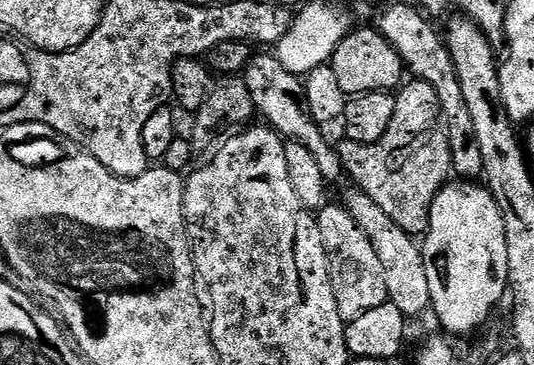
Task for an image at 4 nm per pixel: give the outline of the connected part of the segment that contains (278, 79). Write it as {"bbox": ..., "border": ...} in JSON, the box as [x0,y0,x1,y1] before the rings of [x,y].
{"bbox":[241,53,345,185],"border":[[[255,53],[252,54],[251,64],[241,77],[249,89],[249,97],[253,97],[256,116],[283,136],[284,140],[300,143],[302,147],[309,149],[309,153],[313,153],[313,158],[317,161],[317,166],[321,168],[321,177],[325,177],[329,185],[335,185],[339,178],[342,180],[345,172],[339,152],[325,143],[320,125],[308,114],[301,98],[304,94],[304,84],[300,76],[289,73],[273,53]]]}

